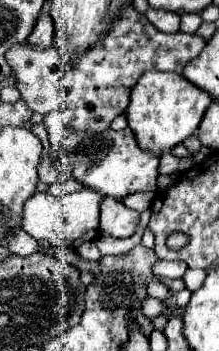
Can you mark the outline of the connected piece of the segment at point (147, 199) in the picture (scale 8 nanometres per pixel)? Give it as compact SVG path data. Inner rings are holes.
M133 192L129 196L123 198L123 202L129 206L129 208L135 208L135 210L145 210L151 206L153 202L153 192Z

